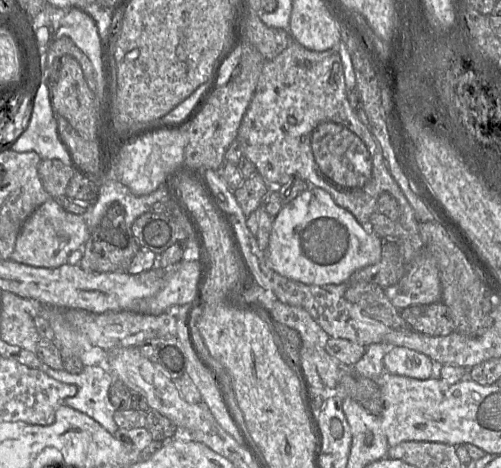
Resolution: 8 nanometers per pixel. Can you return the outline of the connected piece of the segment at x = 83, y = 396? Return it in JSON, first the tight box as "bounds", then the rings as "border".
{"bounds":[43,363,119,435],"border":[[[44,363],[43,372],[59,382],[77,387],[76,395],[66,398],[64,400],[65,405],[88,415],[112,435],[119,429],[113,419],[116,409],[109,399],[109,387],[114,378],[111,372],[105,372],[99,366],[86,366],[82,372],[70,374],[63,369],[54,370]]]}

